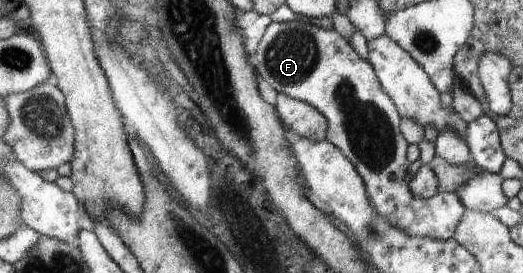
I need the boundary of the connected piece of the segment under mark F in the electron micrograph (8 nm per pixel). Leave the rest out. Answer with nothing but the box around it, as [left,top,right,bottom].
[251,21,465,238]

